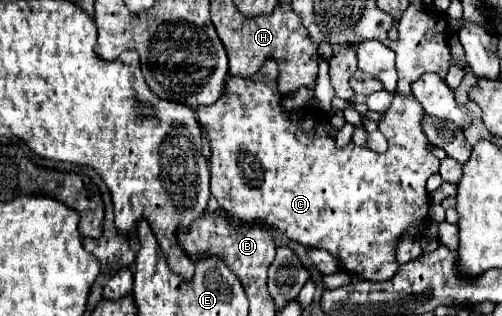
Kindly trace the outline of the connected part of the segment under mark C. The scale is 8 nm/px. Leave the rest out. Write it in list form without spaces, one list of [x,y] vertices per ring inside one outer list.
[[[267,58],[255,76],[229,76],[223,96],[211,106],[197,108],[199,122],[211,144],[211,194],[227,214],[243,222],[269,224],[309,248],[325,248],[337,254],[347,272],[377,282],[391,278],[399,268],[395,260],[399,236],[413,224],[427,224],[429,196],[425,182],[439,170],[439,158],[427,152],[429,140],[421,132],[421,118],[425,114],[421,104],[413,98],[395,94],[389,114],[379,122],[379,130],[387,138],[389,148],[377,154],[353,142],[337,148],[337,128],[333,128],[323,110],[311,108],[297,120],[281,106],[281,98],[277,88],[277,62]]]

